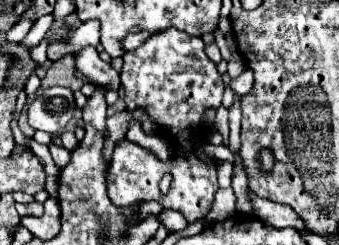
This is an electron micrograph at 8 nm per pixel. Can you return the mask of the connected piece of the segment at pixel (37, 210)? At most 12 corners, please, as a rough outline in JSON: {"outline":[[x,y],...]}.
{"outline":[[17,204],[21,216],[41,216],[43,204]]}

